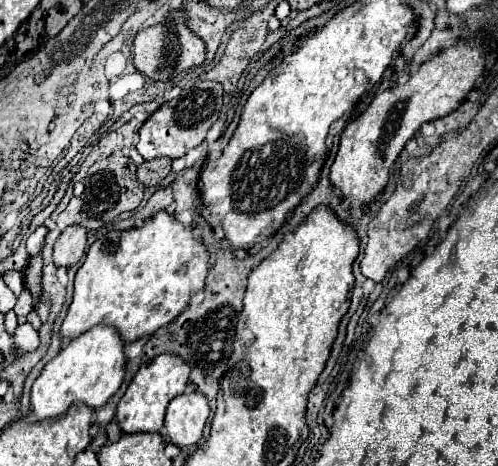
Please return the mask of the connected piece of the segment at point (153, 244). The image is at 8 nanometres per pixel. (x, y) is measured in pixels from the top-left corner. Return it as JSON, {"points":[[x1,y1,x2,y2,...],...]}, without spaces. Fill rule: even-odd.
{"points":[[159,210,139,228,131,228,125,232,109,232,91,244,87,258,75,276,75,294,61,324,61,336,75,338,97,324,115,326,125,342,133,342,137,338,153,334,157,328,167,326,183,312,183,308,189,304,189,296,193,290,205,286,209,262,211,254,201,242,201,238,197,238,195,228,181,224,167,210]]}

